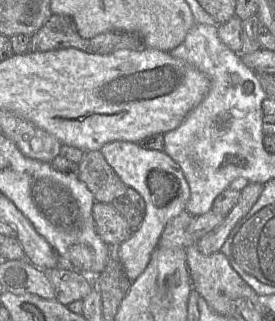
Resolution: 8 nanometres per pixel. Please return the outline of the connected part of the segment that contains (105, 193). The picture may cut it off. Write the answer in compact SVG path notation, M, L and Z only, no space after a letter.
M100 150L86 152L79 163L79 179L92 192L96 202L112 203L126 195L127 186L107 163Z

